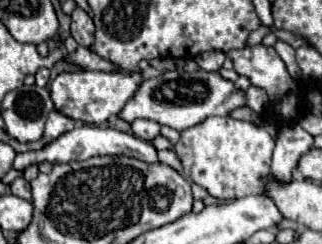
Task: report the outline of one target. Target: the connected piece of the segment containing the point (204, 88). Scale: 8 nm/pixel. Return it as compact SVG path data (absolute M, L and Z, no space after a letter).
M171 70L157 78L143 80L139 92L125 104L119 116L127 122L133 122L135 118L155 120L159 124L167 124L181 132L201 124L209 116L229 116L235 108L243 108L243 106L247 106L245 90L235 88L235 84L231 80L225 80L219 72Z

